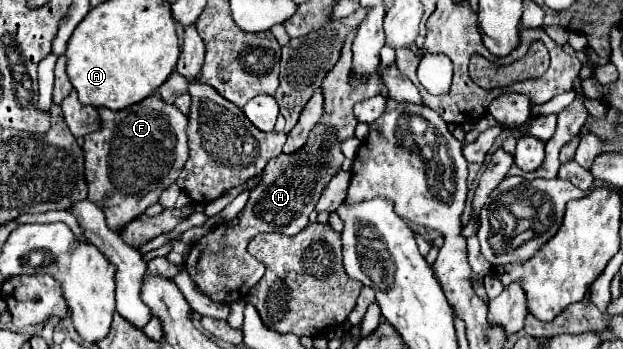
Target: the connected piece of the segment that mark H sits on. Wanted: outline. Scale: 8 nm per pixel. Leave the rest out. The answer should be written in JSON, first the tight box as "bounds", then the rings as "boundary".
{"bounds":[184,34,382,304],"boundary":[[[354,34],[348,36],[342,48],[342,56],[334,66],[334,70],[328,72],[326,78],[322,80],[324,114],[318,120],[318,124],[310,130],[308,142],[294,154],[280,154],[278,158],[270,160],[264,168],[264,176],[260,184],[254,190],[250,190],[250,198],[244,210],[232,222],[212,230],[200,242],[192,244],[192,250],[188,252],[184,262],[186,270],[190,278],[196,282],[196,286],[214,302],[230,304],[238,298],[244,300],[248,296],[248,290],[264,276],[266,270],[262,262],[252,258],[246,252],[250,238],[254,238],[258,232],[282,232],[288,236],[298,234],[310,222],[308,216],[316,208],[318,198],[324,192],[324,186],[340,170],[344,162],[344,154],[340,146],[344,140],[354,136],[354,130],[358,126],[358,120],[354,116],[354,106],[362,100],[378,96],[382,84],[380,76],[376,74],[372,76],[372,80],[368,80],[364,86],[358,86],[356,90],[348,86],[348,74],[352,68],[352,50],[350,50],[352,40]]]}

